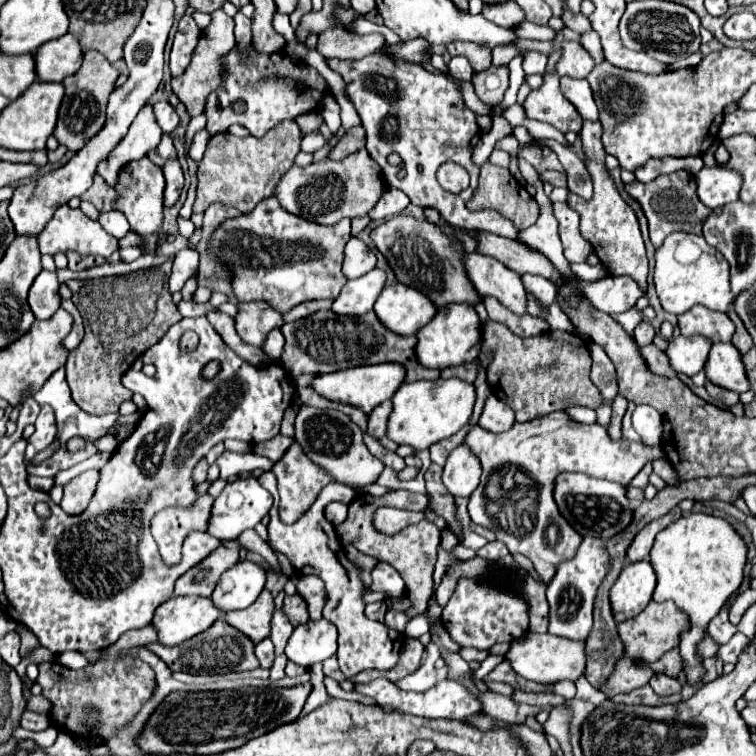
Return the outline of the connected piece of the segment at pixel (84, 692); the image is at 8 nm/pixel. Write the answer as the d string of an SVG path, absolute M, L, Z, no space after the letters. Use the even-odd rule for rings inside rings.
M148 625L126 631L116 643L102 651L102 657L96 663L88 663L84 669L74 671L60 663L40 663L40 675L36 681L42 685L42 695L52 703L50 719L58 725L58 729L98 747L106 745L110 737L126 727L150 699L156 687L156 677L148 664L128 655L122 657L122 651L144 647L154 641L156 631L152 625Z

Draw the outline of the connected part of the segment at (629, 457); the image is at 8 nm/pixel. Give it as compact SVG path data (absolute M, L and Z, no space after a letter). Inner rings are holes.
M564 411L526 423L516 421L508 431L502 433L490 433L480 425L474 425L464 439L464 445L474 451L484 469L480 487L470 495L468 501L472 521L490 529L496 539L510 549L510 553L526 555L534 563L534 569L544 583L552 581L558 565L572 559L582 543L582 537L560 515L552 499L552 479L560 471L580 471L592 477L628 485L646 461L658 457L666 460L662 445L648 447L628 439L612 441L600 423L576 423L568 419ZM498 479L502 485L502 497L500 501L490 501L488 489L498 489ZM550 525L558 527L556 545L550 545L546 537L546 529Z

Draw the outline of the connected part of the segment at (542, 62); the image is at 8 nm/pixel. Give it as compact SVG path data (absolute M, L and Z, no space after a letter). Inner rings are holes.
M528 51L524 57L524 71L526 75L542 74L545 72L545 67L548 61L548 56L538 51Z

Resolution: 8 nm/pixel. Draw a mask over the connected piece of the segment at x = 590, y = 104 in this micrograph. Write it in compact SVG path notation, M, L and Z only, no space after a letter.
M564 77L562 91L564 91L564 97L578 109L578 113L584 119L598 121L598 107L592 99L592 89L590 89L590 83L586 79L568 79L568 77Z

